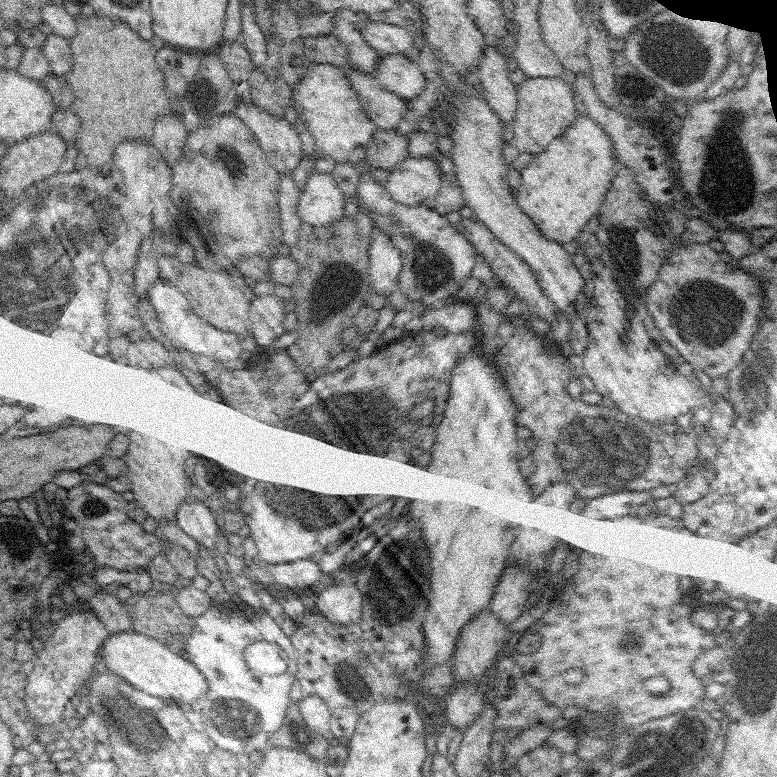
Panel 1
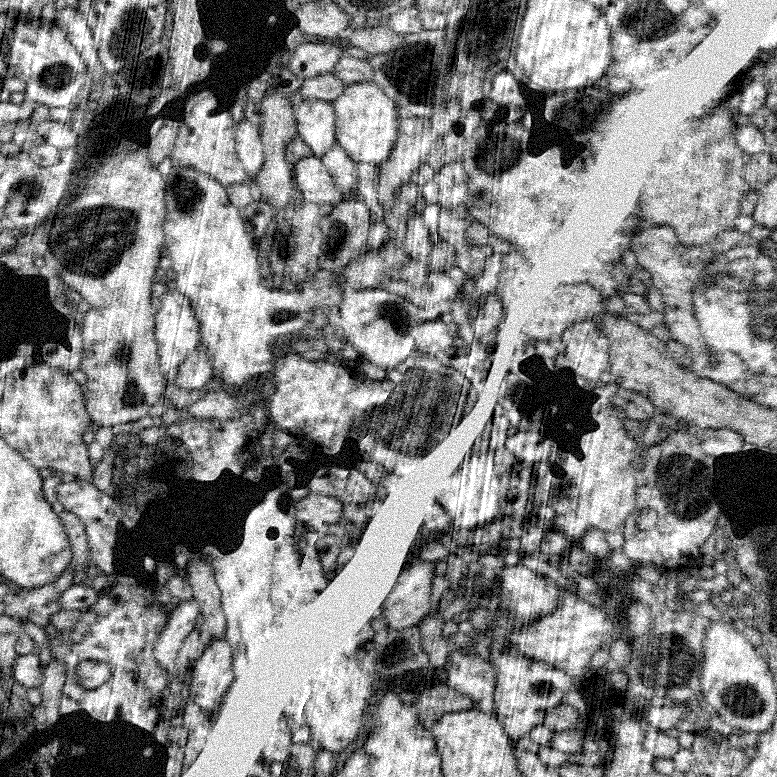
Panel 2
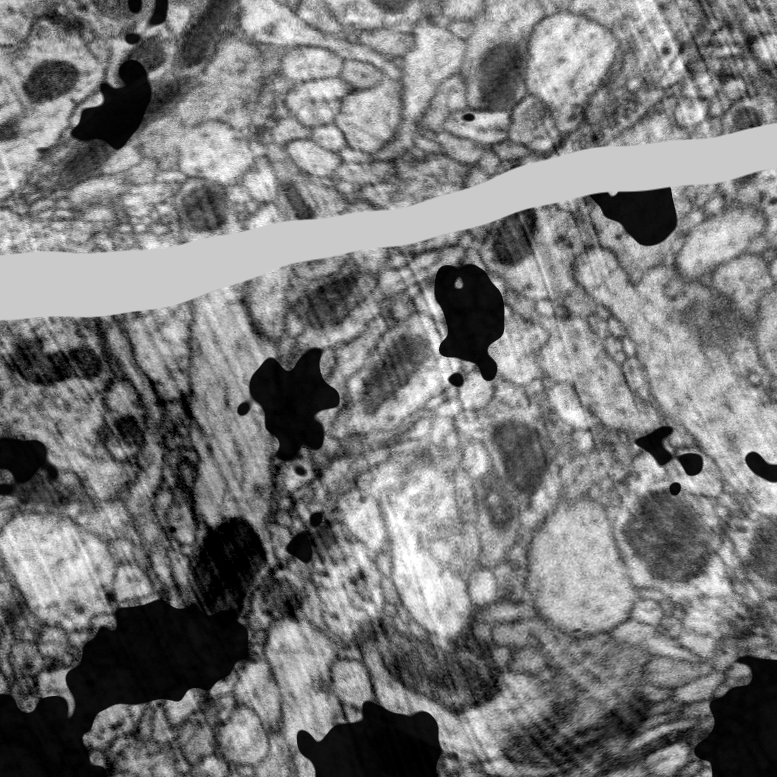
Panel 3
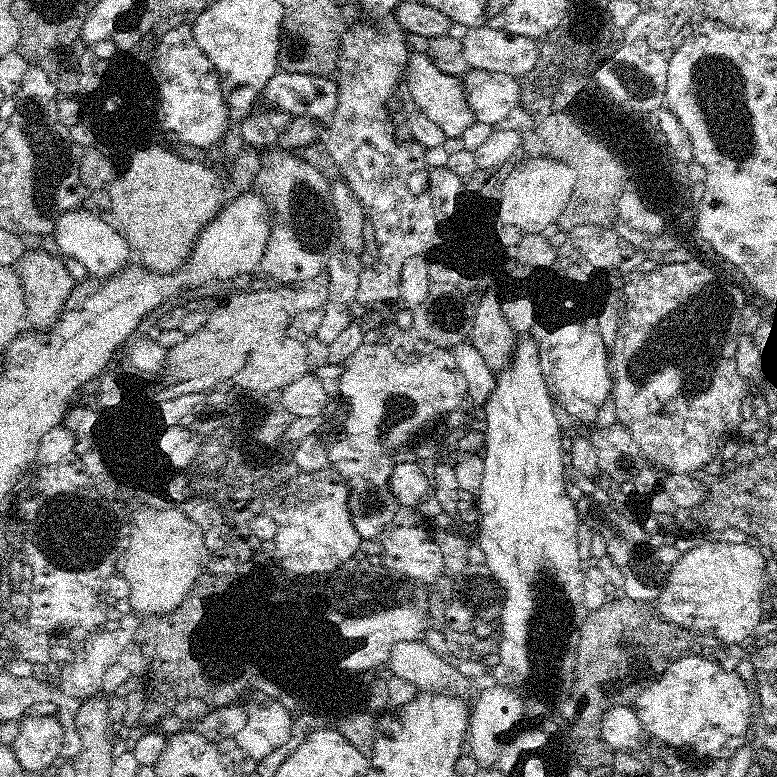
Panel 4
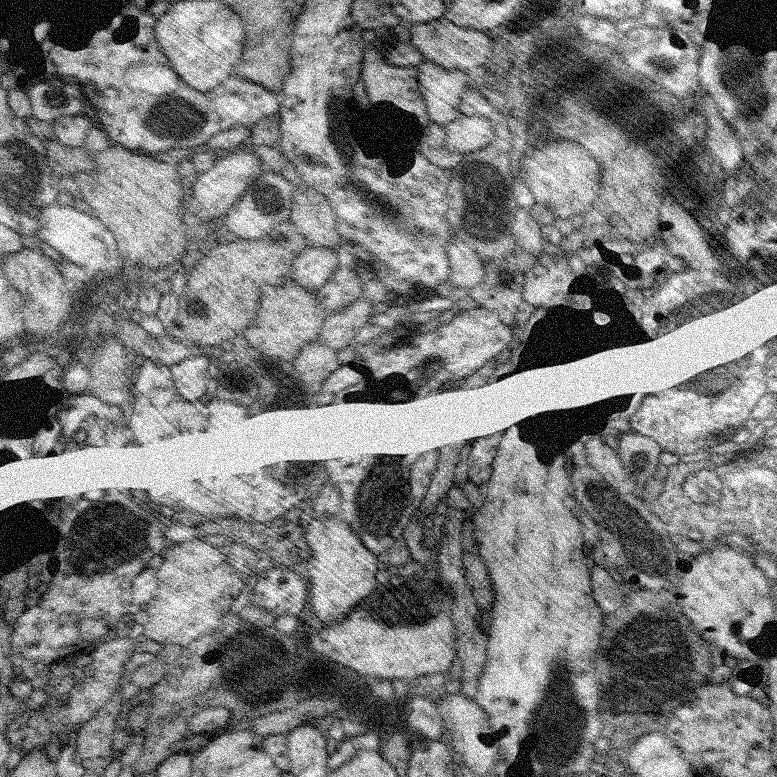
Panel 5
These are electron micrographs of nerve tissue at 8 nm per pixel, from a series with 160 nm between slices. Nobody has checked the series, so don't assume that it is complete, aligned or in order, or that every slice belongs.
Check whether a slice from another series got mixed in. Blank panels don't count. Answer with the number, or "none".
none

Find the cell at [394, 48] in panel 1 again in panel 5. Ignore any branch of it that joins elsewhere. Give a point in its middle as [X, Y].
[456, 49]

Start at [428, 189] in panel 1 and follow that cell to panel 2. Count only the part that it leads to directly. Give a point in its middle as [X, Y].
[313, 180]

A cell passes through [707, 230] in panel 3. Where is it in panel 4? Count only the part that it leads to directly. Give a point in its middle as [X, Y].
[80, 234]

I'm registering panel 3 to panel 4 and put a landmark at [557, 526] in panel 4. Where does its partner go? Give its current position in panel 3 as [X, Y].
[206, 513]

